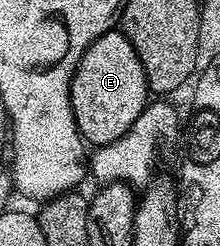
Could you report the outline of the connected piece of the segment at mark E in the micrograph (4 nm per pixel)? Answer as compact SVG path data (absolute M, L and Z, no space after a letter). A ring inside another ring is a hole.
M122 30L106 31L81 57L71 79L71 104L79 134L88 144L104 147L131 130L149 102L145 69Z

